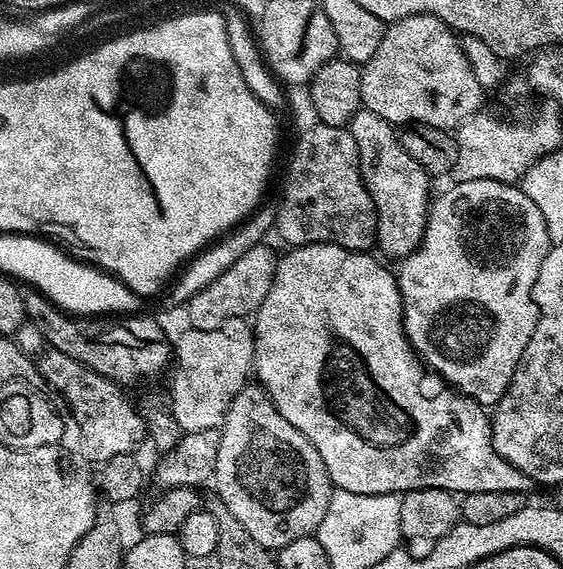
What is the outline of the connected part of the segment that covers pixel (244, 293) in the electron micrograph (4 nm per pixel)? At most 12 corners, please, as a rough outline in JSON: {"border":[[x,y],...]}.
{"border":[[257,243],[185,304],[196,331],[260,309],[279,252]]}

